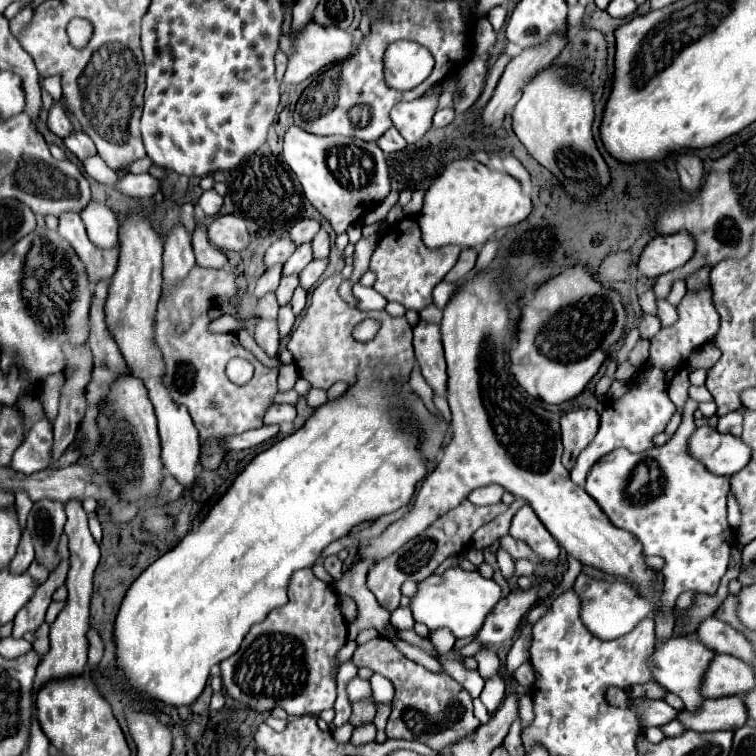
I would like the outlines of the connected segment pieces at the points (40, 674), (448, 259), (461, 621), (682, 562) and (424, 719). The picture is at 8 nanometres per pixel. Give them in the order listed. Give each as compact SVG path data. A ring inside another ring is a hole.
M69 500L65 504L67 508L67 524L65 524L65 534L69 536L69 572L67 572L67 604L57 616L57 620L51 624L51 634L49 634L49 652L41 656L41 662L37 666L37 676L35 676L35 690L41 688L41 684L49 680L59 680L67 676L77 676L83 672L87 664L87 630L89 630L89 604L91 604L91 592L93 592L93 572L99 564L99 546L93 540L89 526L87 526L87 514L81 508L79 500Z
M403 218L401 222L395 222L379 240L377 250L371 256L371 270L377 274L375 290L383 294L389 302L399 302L407 310L417 310L421 312L425 306L433 302L431 292L433 288L443 280L443 276L453 268L457 262L461 248L439 248L439 250L429 250L425 248L421 240L421 230L419 224L413 218Z
M459 566L445 570L443 576L429 576L419 584L419 592L411 598L411 612L417 622L423 622L429 630L449 628L455 638L473 636L485 622L487 614L503 598L501 586L493 578L483 578L477 570L467 572Z
M689 400L685 406L683 422L679 430L671 436L671 440L663 446L655 446L647 450L647 454L633 454L625 448L617 448L605 454L591 468L585 484L585 492L601 506L613 526L635 534L641 540L645 556L661 556L665 560L663 576L665 590L659 600L659 608L653 616L655 620L655 642L667 640L673 636L671 626L671 610L675 600L683 592L703 592L715 594L719 580L727 572L731 546L735 542L735 530L727 524L727 494L729 480L723 476L711 474L699 460L689 454L687 442L695 430L693 412L697 410L697 402ZM646 456L657 460L661 472L665 472L665 492L653 500L653 504L634 504L624 495L625 476L629 476L629 468Z
M375 638L361 644L355 650L355 664L367 666L373 672L383 674L395 686L395 698L391 700L391 716L387 720L387 736L417 740L431 746L437 752L447 750L465 734L479 728L479 720L473 716L473 698L455 682L447 672L431 672L421 664L405 658L389 638Z

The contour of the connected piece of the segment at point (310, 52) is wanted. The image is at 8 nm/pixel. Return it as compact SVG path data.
M317 22L307 24L297 36L291 36L293 44L295 44L295 54L289 56L289 64L287 64L287 72L283 76L283 84L299 84L303 80L307 80L309 76L317 74L319 70L343 62L345 58L349 58L353 54L353 36L351 32L345 32L341 28L325 28L319 26Z

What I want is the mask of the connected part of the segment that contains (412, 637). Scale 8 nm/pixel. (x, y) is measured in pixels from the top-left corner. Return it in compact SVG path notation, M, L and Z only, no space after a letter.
M397 630L397 636L399 636L401 640L407 640L409 644L415 644L415 646L427 650L431 656L435 656L435 648L433 648L427 640L423 640L415 630Z

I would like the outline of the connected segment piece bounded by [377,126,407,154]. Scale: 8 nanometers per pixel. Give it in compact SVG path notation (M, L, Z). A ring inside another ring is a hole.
M391 126L389 128L389 132L385 132L379 140L377 140L377 144L379 144L379 148L383 150L383 152L395 152L395 150L401 150L401 148L405 148L407 146L407 142L405 142L405 138Z

